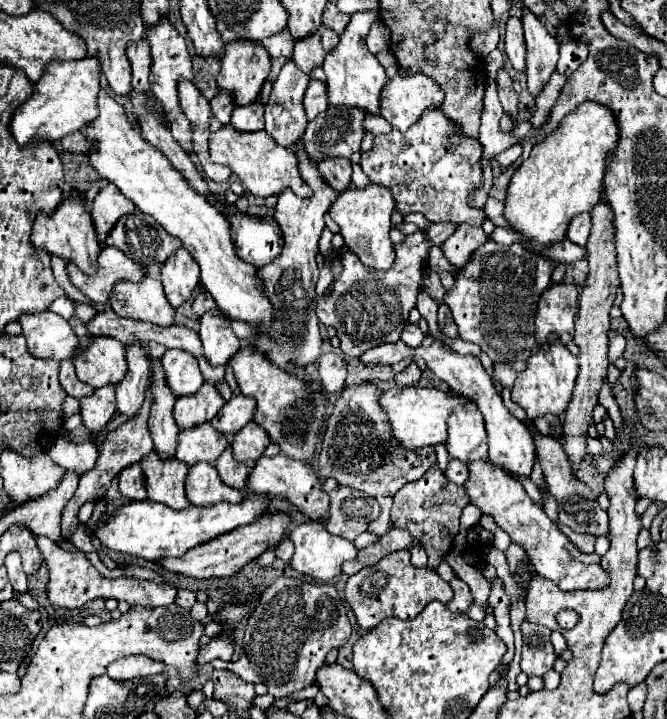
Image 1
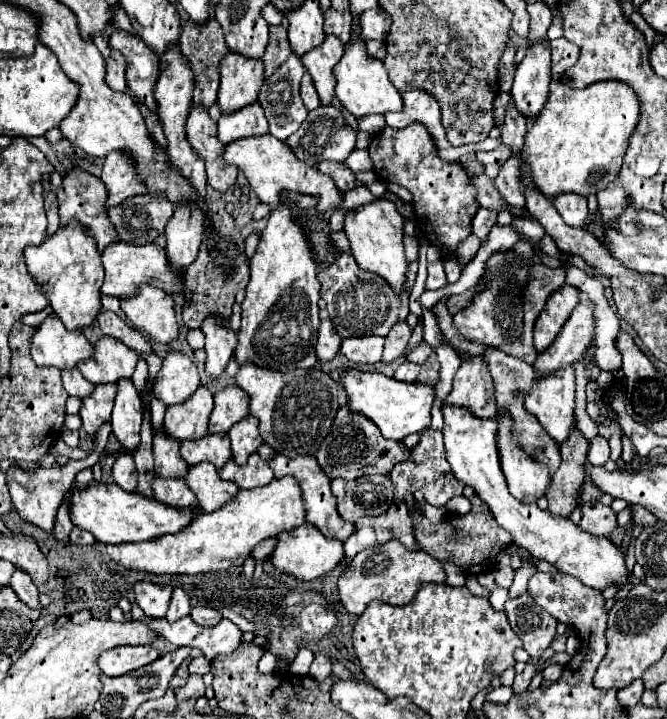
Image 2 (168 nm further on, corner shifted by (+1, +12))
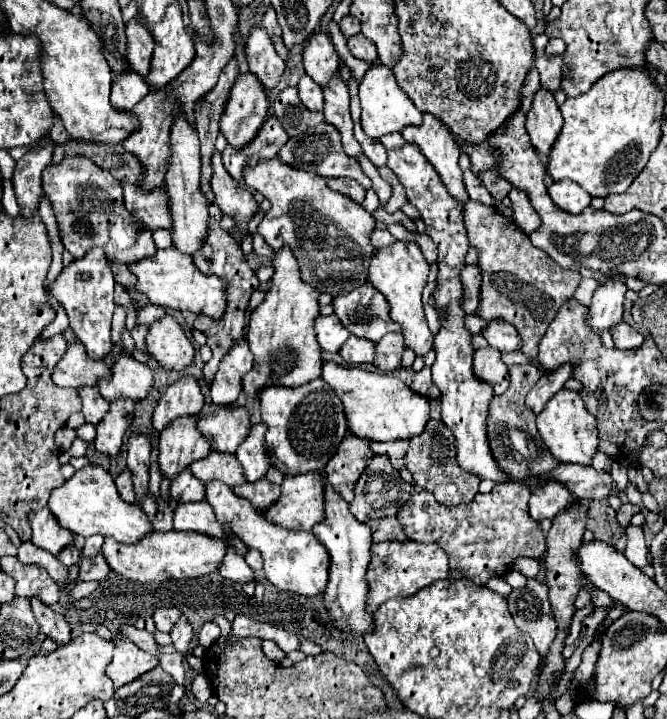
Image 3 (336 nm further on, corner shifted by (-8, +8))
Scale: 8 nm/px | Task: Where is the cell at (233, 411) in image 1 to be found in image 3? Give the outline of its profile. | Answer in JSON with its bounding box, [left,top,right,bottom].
[198,406,250,454]

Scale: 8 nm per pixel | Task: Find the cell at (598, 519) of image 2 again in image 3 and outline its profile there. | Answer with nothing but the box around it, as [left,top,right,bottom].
[616,504,640,526]

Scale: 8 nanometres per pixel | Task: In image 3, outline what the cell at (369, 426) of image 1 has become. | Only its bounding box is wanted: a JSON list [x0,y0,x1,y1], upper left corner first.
[326,434,372,502]

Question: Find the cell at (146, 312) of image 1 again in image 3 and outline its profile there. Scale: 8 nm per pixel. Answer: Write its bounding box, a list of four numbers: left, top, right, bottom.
[146,314,194,372]

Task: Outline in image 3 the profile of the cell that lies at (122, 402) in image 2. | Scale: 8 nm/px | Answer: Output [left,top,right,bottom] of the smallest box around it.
[128,434,150,504]

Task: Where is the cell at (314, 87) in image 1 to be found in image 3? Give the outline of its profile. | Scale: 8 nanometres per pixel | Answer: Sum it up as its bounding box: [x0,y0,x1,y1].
[298,76,324,110]

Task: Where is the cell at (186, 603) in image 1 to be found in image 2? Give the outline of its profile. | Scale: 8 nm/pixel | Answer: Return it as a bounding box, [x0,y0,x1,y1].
[165,588,191,622]

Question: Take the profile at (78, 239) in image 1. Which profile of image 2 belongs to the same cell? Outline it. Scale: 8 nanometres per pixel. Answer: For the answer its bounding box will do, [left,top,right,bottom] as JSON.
[25,220,103,330]

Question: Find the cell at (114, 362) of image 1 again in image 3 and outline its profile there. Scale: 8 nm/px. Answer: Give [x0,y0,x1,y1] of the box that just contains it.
[98,354,154,402]

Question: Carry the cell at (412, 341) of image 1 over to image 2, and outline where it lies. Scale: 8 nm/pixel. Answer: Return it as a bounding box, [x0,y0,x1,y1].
[383,322,411,362]

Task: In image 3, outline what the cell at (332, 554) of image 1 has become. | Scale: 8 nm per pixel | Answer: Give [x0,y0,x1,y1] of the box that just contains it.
[206,482,330,598]

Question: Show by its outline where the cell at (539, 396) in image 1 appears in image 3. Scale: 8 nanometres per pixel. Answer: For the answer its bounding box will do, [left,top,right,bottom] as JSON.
[536,390,598,466]

